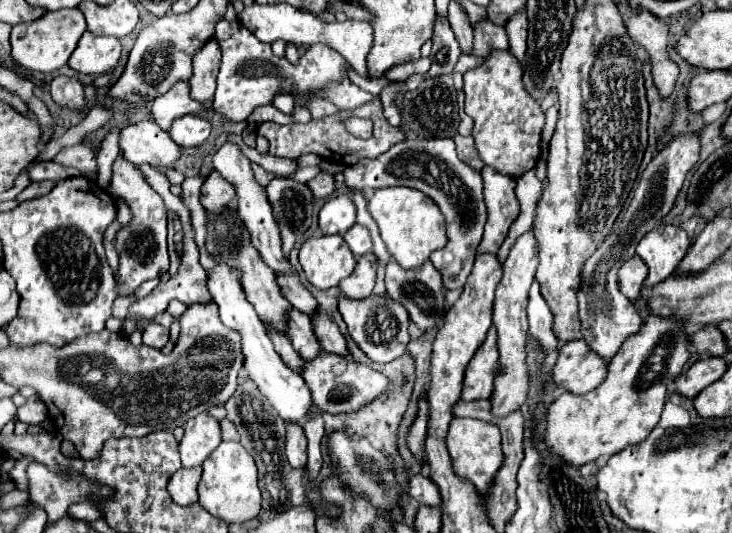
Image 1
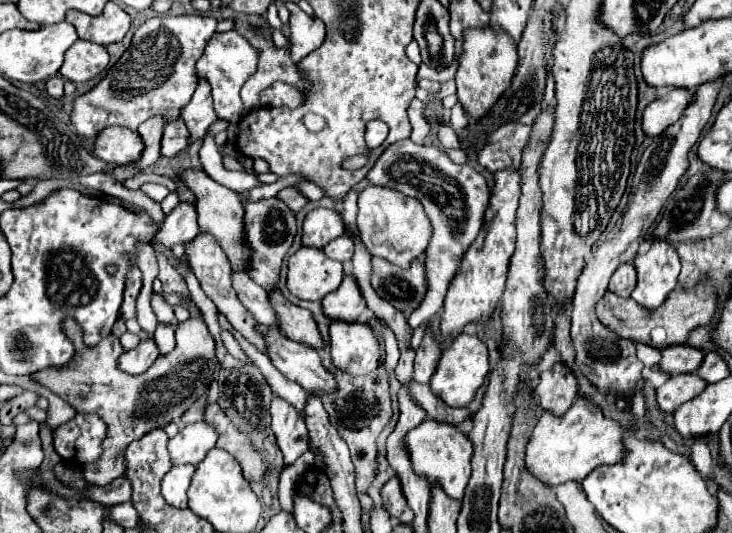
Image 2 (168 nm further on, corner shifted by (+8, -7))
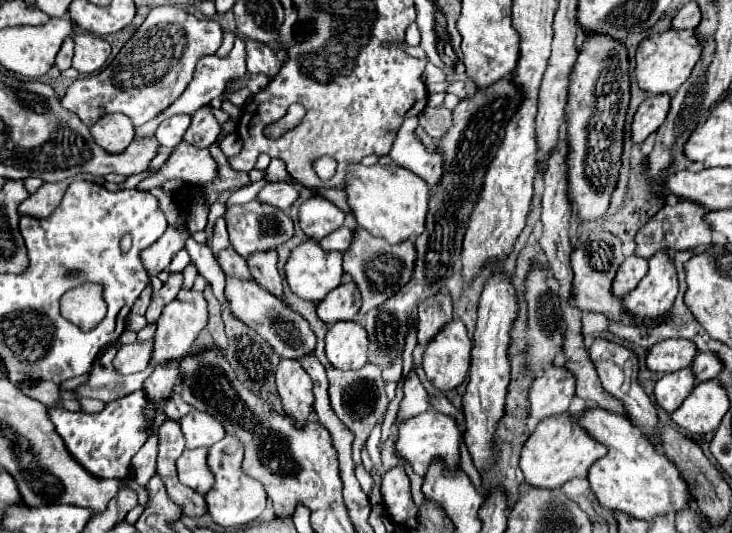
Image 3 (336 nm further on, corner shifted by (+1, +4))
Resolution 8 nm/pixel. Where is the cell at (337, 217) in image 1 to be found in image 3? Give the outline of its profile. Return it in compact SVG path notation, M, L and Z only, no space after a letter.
M313 196L305 200L299 208L299 226L315 242L325 238L329 232L343 226L345 214L333 202L323 196Z

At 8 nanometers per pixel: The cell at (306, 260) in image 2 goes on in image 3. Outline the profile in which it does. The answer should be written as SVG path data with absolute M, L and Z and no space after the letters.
M307 240L293 248L287 264L285 264L285 278L289 288L301 296L303 300L319 302L323 300L333 288L337 288L343 280L343 252L327 252L317 242Z

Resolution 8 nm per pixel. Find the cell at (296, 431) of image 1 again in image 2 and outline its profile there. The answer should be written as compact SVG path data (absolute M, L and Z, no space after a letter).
M282 397L272 399L270 415L272 431L284 453L284 463L292 465L304 451L308 451L308 429L304 417Z

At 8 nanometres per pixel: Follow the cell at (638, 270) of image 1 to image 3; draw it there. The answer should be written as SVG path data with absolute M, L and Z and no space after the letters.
M629 256L623 260L623 264L617 270L615 282L613 282L613 292L617 296L629 294L647 274L647 260L641 256Z

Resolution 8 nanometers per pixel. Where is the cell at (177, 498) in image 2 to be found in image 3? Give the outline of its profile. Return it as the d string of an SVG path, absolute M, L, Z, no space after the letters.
M207 448L185 450L177 460L177 478L203 496L213 486L213 476L207 468Z

